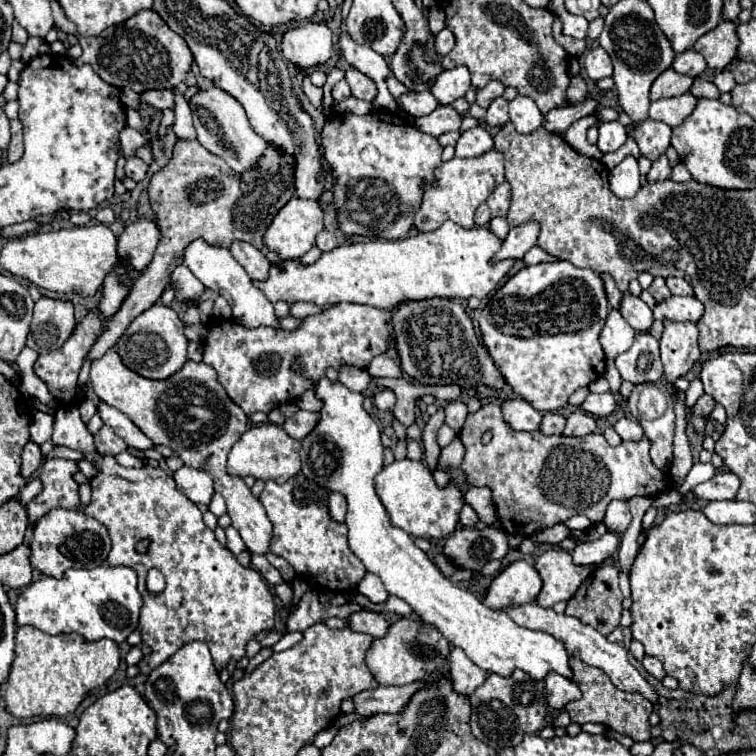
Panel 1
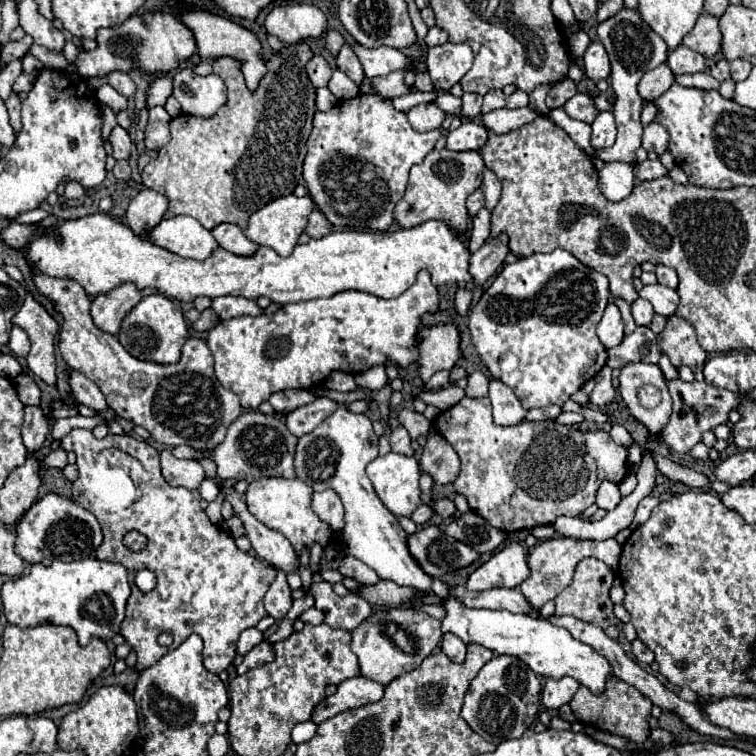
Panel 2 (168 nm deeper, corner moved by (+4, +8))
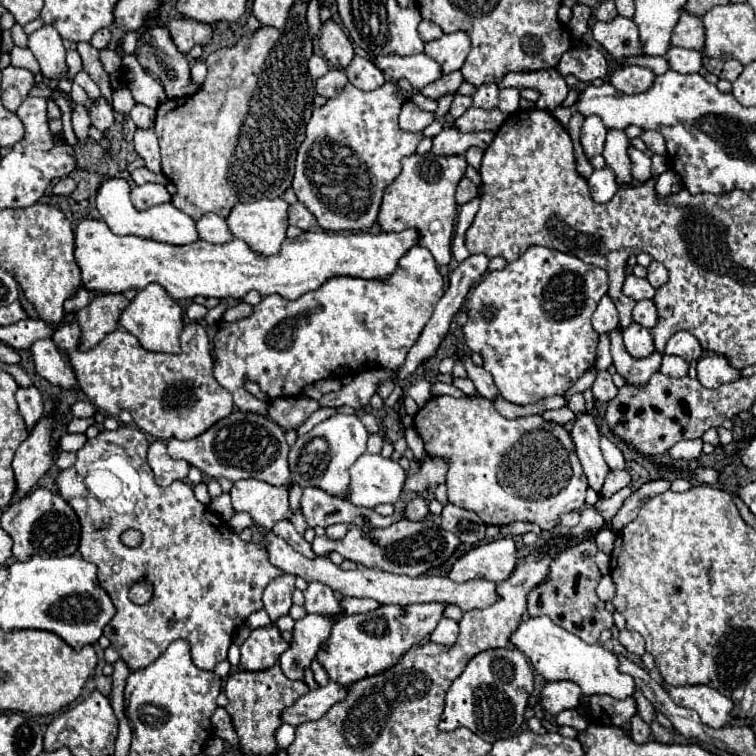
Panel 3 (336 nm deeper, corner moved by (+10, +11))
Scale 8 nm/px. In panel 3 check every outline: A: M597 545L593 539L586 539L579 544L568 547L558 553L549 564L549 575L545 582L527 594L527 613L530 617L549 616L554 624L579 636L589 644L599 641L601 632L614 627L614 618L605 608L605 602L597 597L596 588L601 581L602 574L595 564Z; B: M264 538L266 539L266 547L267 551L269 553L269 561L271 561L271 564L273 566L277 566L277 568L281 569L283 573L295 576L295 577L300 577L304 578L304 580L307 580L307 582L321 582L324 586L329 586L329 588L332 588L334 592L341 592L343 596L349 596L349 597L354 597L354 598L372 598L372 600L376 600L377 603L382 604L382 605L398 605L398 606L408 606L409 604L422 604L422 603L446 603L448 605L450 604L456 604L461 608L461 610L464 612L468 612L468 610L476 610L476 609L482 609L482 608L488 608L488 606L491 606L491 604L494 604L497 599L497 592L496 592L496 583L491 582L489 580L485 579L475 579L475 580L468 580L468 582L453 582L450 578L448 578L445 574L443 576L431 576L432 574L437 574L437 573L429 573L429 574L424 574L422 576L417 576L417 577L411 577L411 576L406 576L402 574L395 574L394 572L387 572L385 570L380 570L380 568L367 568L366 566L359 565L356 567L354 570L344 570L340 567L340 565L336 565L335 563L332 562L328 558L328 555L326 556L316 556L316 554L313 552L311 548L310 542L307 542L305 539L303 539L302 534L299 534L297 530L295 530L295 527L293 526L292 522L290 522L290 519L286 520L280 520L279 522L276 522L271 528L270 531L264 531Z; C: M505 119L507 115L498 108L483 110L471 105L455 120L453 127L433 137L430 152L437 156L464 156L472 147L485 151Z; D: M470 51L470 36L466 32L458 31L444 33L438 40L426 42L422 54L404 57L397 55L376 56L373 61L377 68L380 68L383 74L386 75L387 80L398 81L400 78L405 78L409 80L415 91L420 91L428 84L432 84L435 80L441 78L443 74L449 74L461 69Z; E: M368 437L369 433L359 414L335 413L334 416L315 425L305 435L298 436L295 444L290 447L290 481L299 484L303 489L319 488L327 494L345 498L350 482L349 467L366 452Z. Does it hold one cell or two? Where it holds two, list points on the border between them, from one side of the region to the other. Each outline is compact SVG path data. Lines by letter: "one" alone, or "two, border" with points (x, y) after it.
A: one
B: two, border (270, 531), (280, 536), (303, 555), (307, 557), (316, 556)
C: two, border (453, 127), (464, 132), (489, 129), (494, 133)
D: two, border (424, 54), (432, 57), (438, 63), (443, 73)
E: one

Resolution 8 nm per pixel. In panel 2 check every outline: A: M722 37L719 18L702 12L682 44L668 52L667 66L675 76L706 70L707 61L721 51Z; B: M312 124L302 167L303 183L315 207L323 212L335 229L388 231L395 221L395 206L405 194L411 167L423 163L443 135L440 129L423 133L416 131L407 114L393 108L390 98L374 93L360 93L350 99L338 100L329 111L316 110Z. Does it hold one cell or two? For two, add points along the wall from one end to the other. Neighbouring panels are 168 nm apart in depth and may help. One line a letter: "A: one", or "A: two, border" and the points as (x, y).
A: two, border (682, 44), (696, 50), (707, 60)
B: one

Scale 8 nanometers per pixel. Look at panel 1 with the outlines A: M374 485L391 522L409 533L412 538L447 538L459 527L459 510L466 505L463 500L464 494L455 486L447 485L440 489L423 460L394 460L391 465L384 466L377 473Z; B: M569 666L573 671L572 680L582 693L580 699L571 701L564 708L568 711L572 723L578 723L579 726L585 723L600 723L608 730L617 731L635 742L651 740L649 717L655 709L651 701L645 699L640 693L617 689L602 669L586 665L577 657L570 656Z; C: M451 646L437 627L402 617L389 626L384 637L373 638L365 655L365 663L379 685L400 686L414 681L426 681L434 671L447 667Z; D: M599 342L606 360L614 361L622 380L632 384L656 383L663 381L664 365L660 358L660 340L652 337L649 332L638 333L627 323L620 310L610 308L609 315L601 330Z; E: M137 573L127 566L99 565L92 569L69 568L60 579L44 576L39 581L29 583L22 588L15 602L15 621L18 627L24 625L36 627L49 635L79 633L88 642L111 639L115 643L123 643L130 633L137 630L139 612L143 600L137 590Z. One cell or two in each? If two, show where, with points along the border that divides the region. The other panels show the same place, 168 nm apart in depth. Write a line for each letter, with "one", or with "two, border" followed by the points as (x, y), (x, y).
A: one
B: one
C: one
D: two, border (636, 332), (630, 346), (614, 360)
E: one

